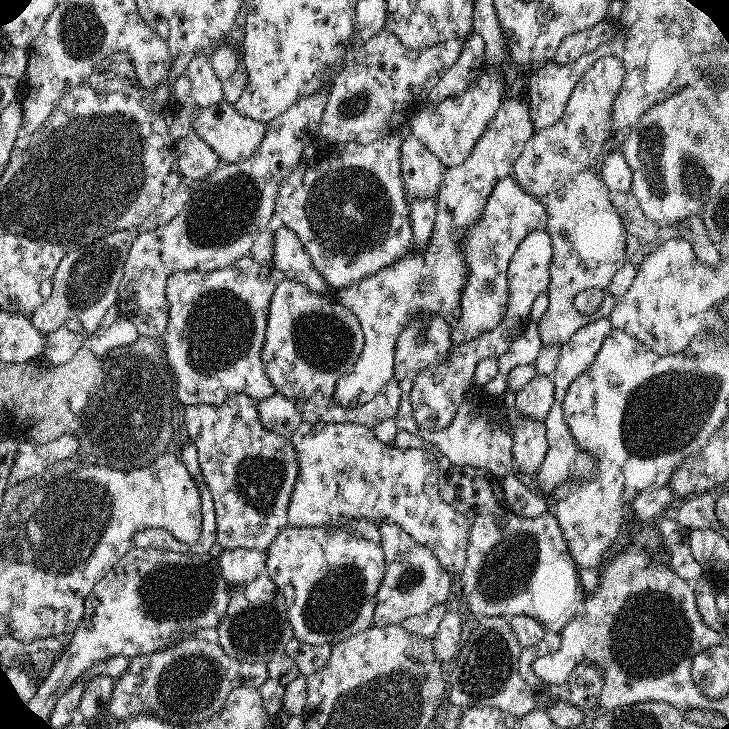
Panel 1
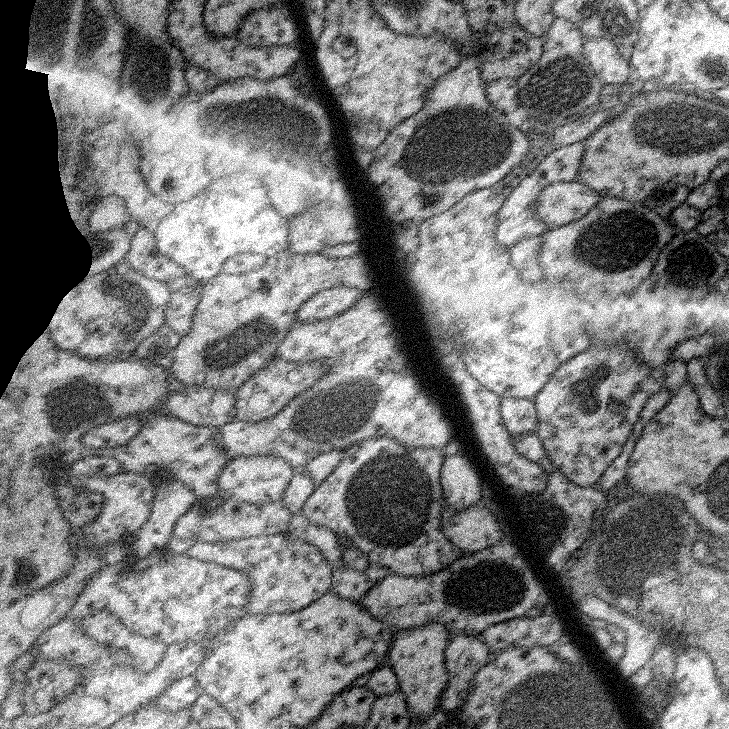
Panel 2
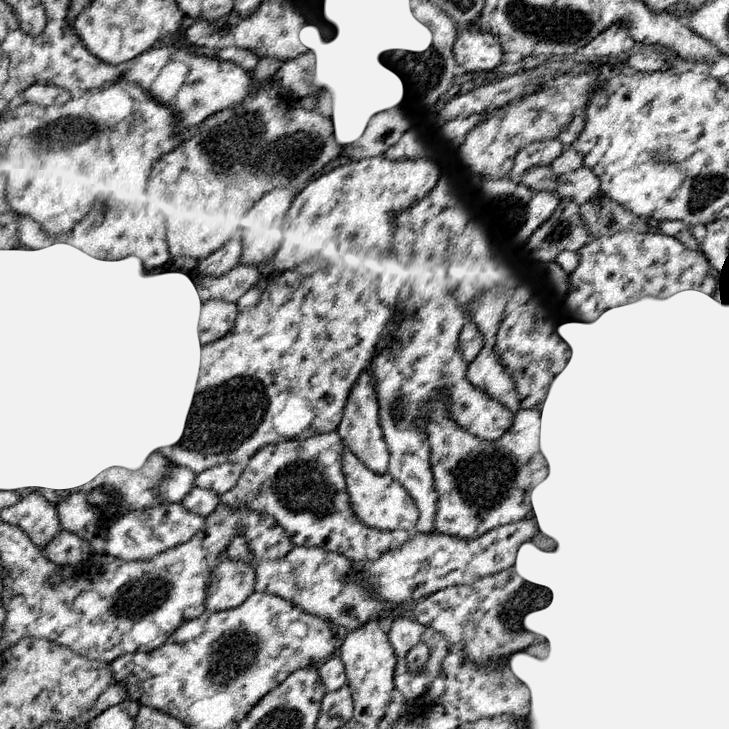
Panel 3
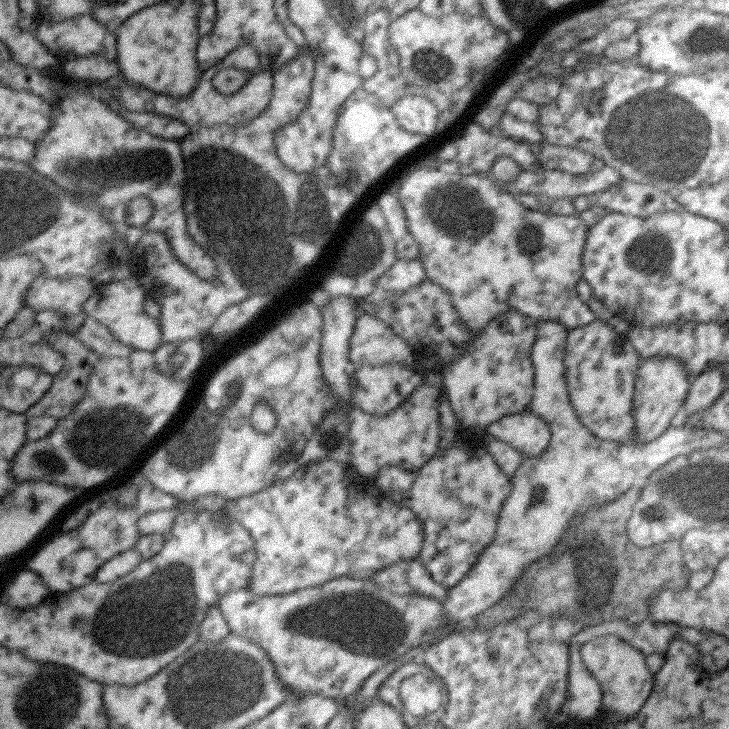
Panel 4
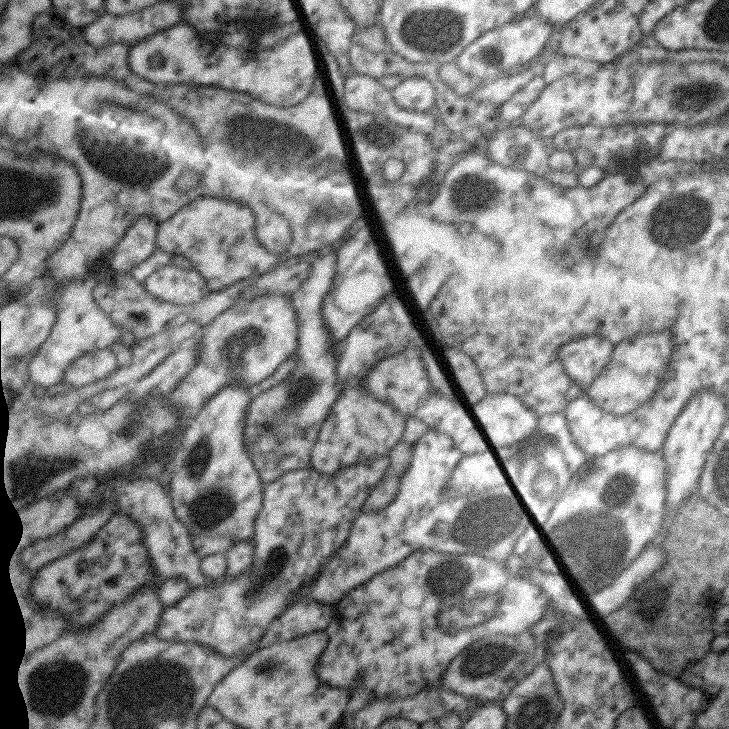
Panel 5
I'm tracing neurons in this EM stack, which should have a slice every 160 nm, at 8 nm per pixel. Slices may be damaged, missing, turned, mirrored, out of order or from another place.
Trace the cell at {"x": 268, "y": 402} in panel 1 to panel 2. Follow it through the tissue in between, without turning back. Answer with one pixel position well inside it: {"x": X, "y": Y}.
{"x": 519, "y": 415}

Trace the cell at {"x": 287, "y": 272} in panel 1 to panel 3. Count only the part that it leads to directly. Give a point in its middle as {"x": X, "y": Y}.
{"x": 361, "y": 431}

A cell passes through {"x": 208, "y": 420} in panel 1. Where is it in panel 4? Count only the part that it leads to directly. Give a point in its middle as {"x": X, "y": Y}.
{"x": 493, "y": 379}

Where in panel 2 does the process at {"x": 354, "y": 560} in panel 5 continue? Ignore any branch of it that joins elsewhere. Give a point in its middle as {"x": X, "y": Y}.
{"x": 470, "y": 530}

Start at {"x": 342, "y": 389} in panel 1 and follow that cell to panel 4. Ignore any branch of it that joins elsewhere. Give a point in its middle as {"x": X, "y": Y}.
{"x": 201, "y": 441}

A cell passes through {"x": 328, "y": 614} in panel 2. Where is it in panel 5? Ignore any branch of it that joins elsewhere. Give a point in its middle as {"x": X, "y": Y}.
{"x": 278, "y": 689}

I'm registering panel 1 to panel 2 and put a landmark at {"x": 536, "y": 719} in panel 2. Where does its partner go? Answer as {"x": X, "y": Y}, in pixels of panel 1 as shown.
{"x": 92, "y": 156}

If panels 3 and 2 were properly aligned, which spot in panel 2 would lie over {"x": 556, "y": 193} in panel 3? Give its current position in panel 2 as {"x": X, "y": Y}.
{"x": 681, "y": 225}

